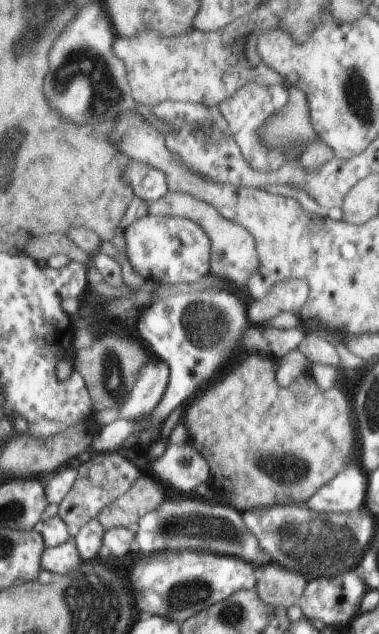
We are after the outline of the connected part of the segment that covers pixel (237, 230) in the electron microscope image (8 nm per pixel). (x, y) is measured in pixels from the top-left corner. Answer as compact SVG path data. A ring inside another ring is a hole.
M170 191L160 201L150 202L152 209L150 214L160 217L184 217L193 219L208 233L212 241L212 263L210 263L210 274L228 280L234 286L239 286L239 291L249 291L252 275L260 273L260 253L257 249L257 239L251 231L240 225L224 214L214 205L198 199L195 195L186 192Z

